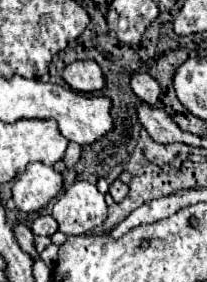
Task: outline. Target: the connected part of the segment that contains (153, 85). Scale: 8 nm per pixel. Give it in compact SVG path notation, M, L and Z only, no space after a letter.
M141 72L141 74L135 74L131 78L131 88L133 92L137 94L137 98L149 106L155 106L159 102L159 94L161 94L161 88L157 86L157 80L151 78L147 72Z

